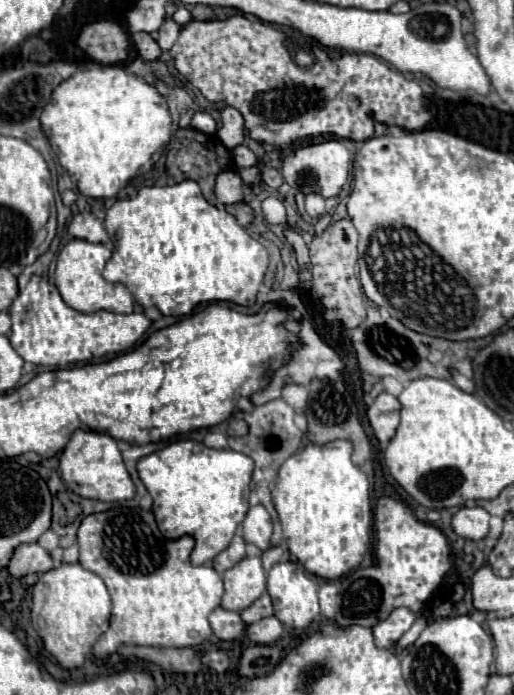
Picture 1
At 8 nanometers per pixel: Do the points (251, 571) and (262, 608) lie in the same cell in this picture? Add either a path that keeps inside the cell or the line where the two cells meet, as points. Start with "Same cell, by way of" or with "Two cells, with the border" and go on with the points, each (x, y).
Two cells, with the border (240, 612), (250, 607), (250, 605), (252, 605), (254, 601), (257, 601), (265, 592), (267, 592)

